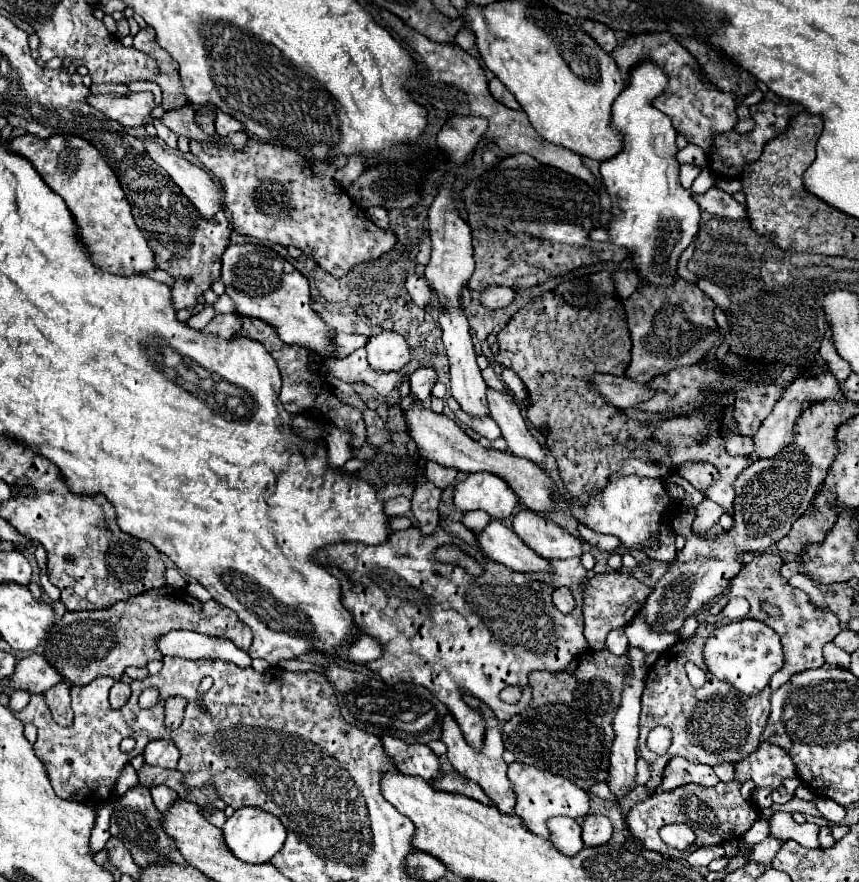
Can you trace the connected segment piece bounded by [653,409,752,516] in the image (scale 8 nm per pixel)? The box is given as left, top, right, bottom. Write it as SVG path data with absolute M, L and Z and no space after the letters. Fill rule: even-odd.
M721 409L718 416L713 423L706 422L705 413L703 410L697 410L689 415L674 417L673 419L661 419L661 422L657 424L657 430L653 432L653 440L661 442L661 444L667 444L669 440L669 454L671 454L671 460L675 462L675 465L680 465L683 462L711 462L719 472L721 472L721 480L717 486L711 486L706 492L706 496L711 498L713 502L717 502L719 506L723 506L727 510L729 516L734 515L733 510L733 482L737 478L737 474L747 468L752 463L751 458L746 456L731 457L725 450L725 440L721 436L719 428L723 421L723 410Z

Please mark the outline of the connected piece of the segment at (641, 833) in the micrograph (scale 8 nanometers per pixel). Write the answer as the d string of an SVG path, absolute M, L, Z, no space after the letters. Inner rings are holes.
M719 782L715 786L687 784L687 786L679 786L677 790L669 790L669 792L663 792L663 790L661 792L653 792L643 802L639 802L639 804L635 804L631 808L629 816L625 818L627 820L627 830L631 832L631 836L637 842L643 844L643 848L655 850L659 854L673 856L673 858L687 858L697 848L711 846L711 844L723 844L727 840L737 840L757 820L755 804L751 800L743 800L739 788L741 788L739 782ZM665 824L689 824L691 830L697 836L695 844L689 850L685 850L685 852L669 848L659 838L659 828L665 826Z

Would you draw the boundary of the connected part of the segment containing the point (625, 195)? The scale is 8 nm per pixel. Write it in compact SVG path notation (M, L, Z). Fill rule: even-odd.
M653 60L635 64L627 88L615 98L611 126L621 134L623 150L601 164L601 178L613 200L609 232L591 232L593 240L627 246L645 282L669 286L677 278L677 258L699 230L699 206L679 182L675 128L671 118L653 106L653 100L669 86L665 70Z

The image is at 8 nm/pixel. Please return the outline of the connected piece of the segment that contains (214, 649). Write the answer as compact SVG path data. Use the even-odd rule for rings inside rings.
M175 630L159 638L159 650L165 656L179 656L189 660L201 658L221 658L237 664L239 668L251 666L251 658L247 652L239 650L227 638L213 638L207 634L191 632L191 630Z

